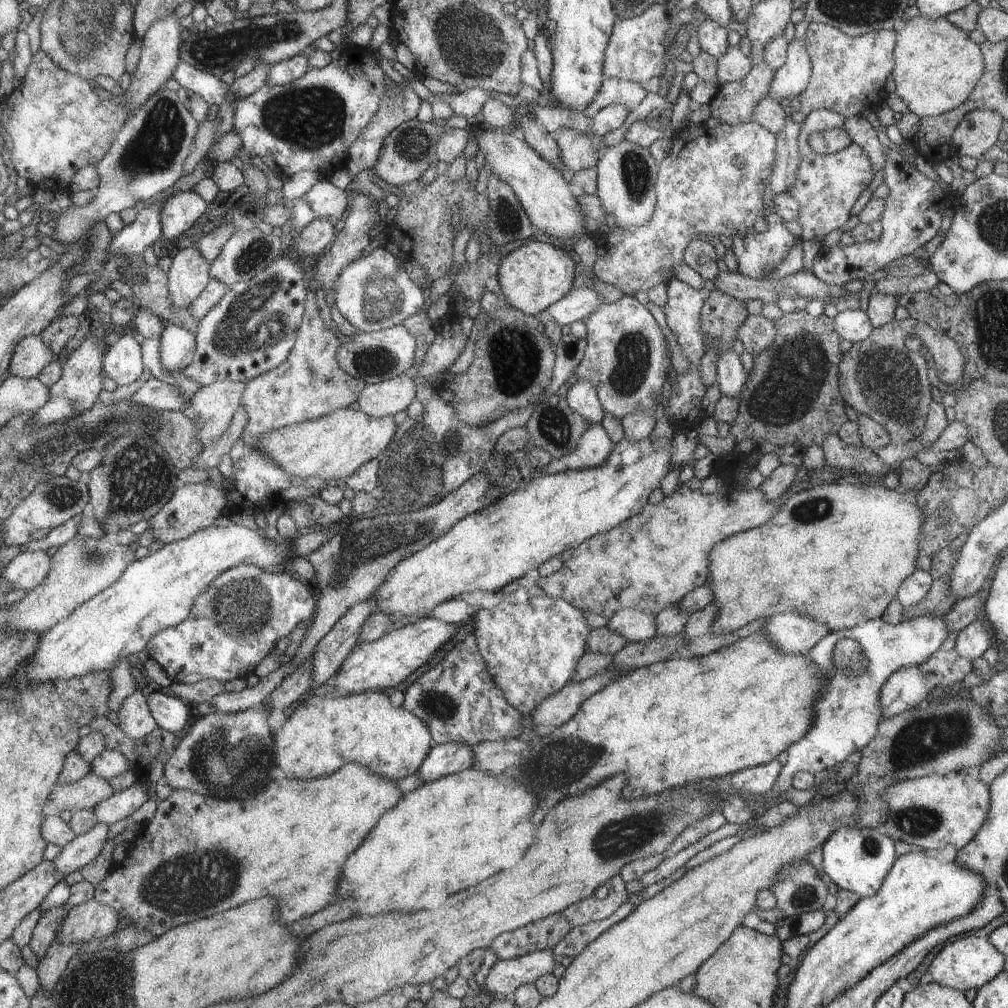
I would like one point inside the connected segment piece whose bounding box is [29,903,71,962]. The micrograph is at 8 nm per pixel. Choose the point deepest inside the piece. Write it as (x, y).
(44, 933)

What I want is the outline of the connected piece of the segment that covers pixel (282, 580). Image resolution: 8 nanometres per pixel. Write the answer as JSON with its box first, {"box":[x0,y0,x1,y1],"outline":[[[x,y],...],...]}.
{"box":[147,565,317,684],"outline":[[[236,565],[234,568],[220,573],[219,577],[216,578],[215,581],[212,581],[210,586],[208,586],[203,593],[199,594],[199,597],[196,597],[190,617],[188,617],[184,622],[181,622],[178,626],[167,628],[161,633],[156,634],[155,637],[151,638],[150,644],[147,645],[149,658],[154,659],[164,669],[164,672],[166,672],[172,683],[197,683],[204,679],[212,679],[224,684],[225,682],[234,680],[234,678],[248,677],[253,674],[256,666],[258,666],[259,662],[262,662],[262,659],[266,655],[270,654],[270,652],[276,651],[276,645],[280,640],[287,638],[290,632],[292,632],[292,630],[298,626],[302,620],[307,621],[308,618],[312,618],[312,616],[314,616],[312,612],[314,612],[316,605],[317,604],[314,604],[314,598],[310,596],[310,590],[308,590],[302,582],[298,582],[296,578],[292,578],[289,571],[283,574],[268,573],[264,568],[256,565]]]}

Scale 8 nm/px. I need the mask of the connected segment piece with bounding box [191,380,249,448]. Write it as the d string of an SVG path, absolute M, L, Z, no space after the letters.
M248 380L213 382L211 385L200 387L193 398L191 398L194 411L200 415L200 418L195 422L195 427L197 428L197 441L203 448L207 444L218 440L229 427L233 414L243 402L243 392L248 383Z

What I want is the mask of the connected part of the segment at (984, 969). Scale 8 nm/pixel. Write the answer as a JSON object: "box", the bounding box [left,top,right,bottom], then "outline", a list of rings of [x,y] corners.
{"box":[929,936,1006,992],"outline":[[[964,936],[946,944],[929,966],[934,983],[940,983],[960,992],[969,988],[979,989],[1003,971],[1006,957],[989,941],[988,937]]]}

